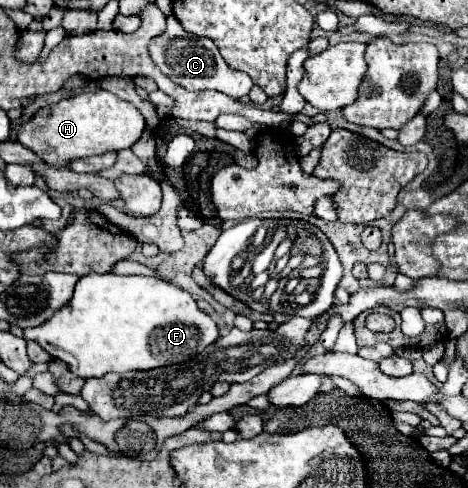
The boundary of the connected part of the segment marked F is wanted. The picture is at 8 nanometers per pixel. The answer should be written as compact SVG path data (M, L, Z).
M88 273L78 279L74 295L66 307L58 309L46 323L24 329L24 339L36 341L54 359L64 361L76 377L90 379L104 377L106 373L126 373L134 369L142 371L184 363L218 339L218 327L196 307L190 293L164 279L144 275L126 277L116 273Z

